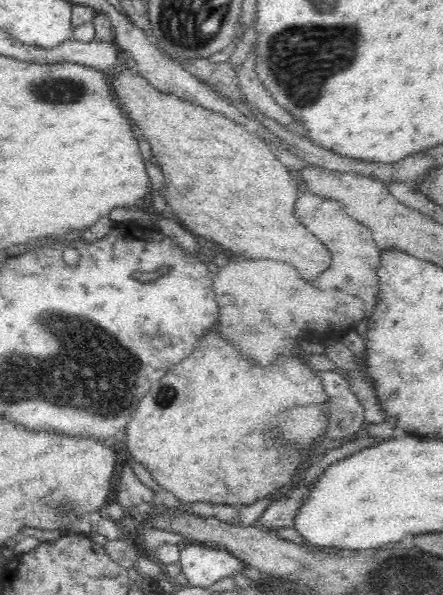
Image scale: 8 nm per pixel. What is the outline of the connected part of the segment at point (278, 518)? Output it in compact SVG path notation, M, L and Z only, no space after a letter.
M311 485L297 487L269 505L259 518L257 526L266 530L294 528L294 520L299 508L303 506Z

